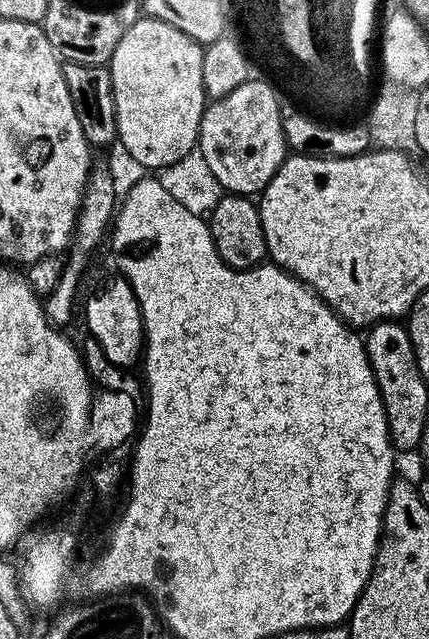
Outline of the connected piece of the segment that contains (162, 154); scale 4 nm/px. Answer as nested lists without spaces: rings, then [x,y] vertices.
[[[141,17],[121,37],[110,61],[115,102],[115,124],[119,130],[118,142],[123,142],[127,155],[143,167],[162,169],[181,161],[199,142],[199,126],[203,109],[209,100],[201,81],[201,61],[204,44],[181,33],[173,25],[160,19]]]

